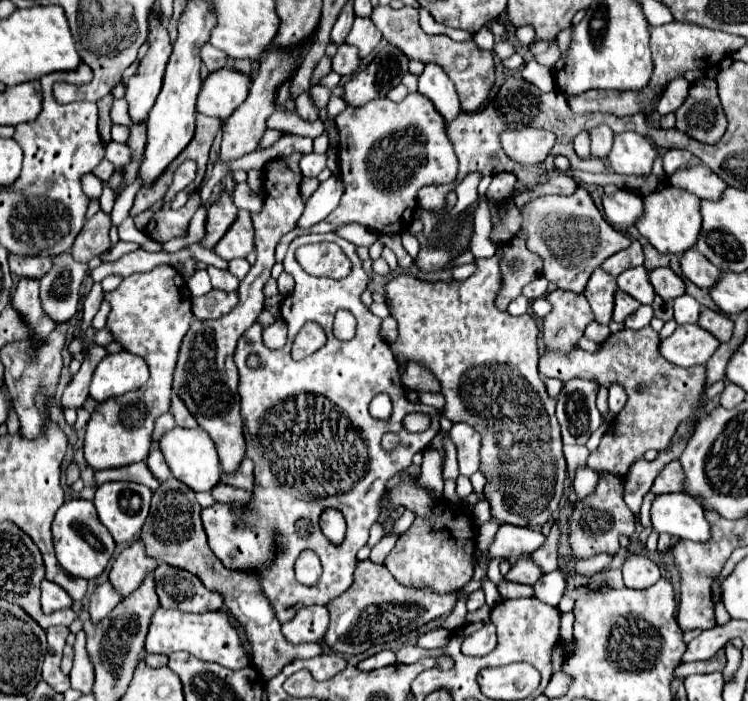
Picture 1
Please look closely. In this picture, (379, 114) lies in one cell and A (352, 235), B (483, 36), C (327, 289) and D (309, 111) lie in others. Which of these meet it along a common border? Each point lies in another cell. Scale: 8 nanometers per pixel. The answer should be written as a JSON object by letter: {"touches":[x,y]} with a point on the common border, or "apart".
{"A":{"touches":[361,225]},"B":"apart","C":{"touches":[322,233]},"D":"apart"}

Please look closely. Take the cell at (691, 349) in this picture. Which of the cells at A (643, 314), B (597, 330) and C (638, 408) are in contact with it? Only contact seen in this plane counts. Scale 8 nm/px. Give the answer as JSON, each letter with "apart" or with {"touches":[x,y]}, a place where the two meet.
{"A":"apart","B":"apart","C":{"touches":[672,362]}}

